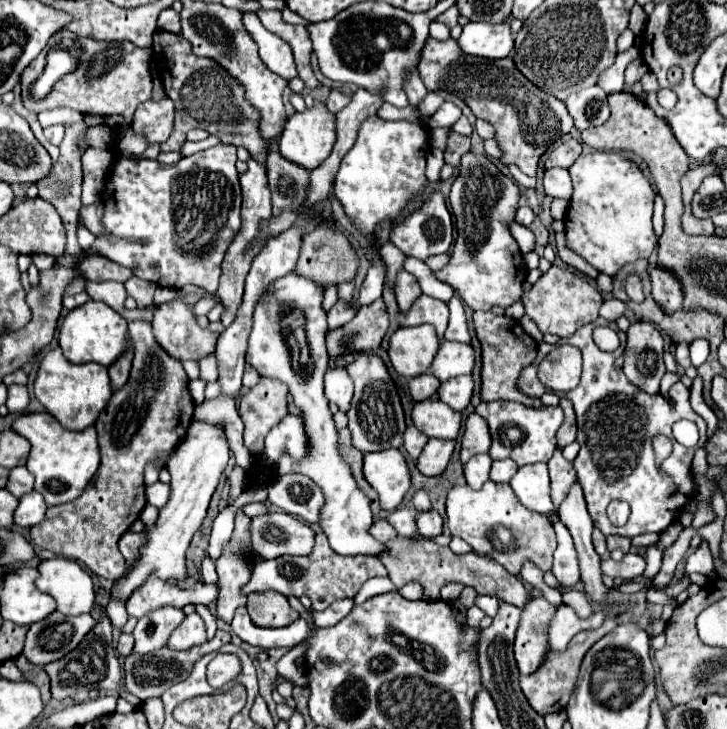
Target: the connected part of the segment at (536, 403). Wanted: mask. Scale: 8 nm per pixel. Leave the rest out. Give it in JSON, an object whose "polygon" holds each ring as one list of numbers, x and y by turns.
{"polygon":[[476,311,474,329,476,329,476,337,482,345,482,389,480,389,482,401,508,399,508,401,522,403,526,407,540,409,542,407,540,399,530,399,530,397,518,393,518,389,516,389,518,373,522,371,522,367,530,365,536,359,536,341,520,327,520,323,516,319,506,317,506,315,498,317,492,311,488,311,488,313]]}

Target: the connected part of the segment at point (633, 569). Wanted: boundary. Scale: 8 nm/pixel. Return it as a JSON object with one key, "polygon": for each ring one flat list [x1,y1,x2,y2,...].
{"polygon":[[626,553,620,561,602,559,600,567,602,567,602,575,608,575,612,579,636,579,636,577,642,575,646,561,640,555]]}

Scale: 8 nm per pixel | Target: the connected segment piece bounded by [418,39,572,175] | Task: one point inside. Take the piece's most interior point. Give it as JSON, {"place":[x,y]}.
{"place":[527,121]}

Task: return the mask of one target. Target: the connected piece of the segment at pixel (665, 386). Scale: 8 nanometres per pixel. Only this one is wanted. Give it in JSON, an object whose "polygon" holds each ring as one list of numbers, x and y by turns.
{"polygon":[[668,371,665,372,662,380,661,380,661,384,660,384,660,394,666,399,669,400,669,390,671,388,671,386,676,383,677,381,679,381,679,376,673,373,670,373]]}

